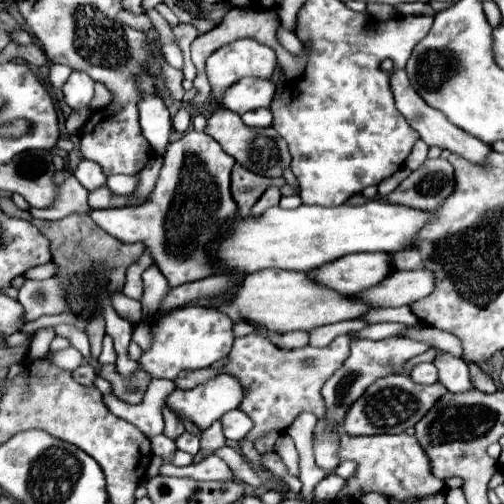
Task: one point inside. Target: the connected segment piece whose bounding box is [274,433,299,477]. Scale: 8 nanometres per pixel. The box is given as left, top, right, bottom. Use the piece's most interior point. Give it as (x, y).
(284, 447)

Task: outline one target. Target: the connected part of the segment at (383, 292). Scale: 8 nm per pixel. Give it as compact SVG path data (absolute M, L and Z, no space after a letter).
M414 269L394 271L390 273L390 277L386 277L386 281L382 281L382 285L366 289L366 293L358 297L374 307L400 307L428 297L432 291L434 273L430 273L430 269Z

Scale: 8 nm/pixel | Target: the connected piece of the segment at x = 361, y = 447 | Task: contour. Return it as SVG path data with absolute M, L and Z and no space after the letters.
M342 435L340 457L356 463L356 473L346 479L344 489L338 493L338 501L358 501L364 493L376 491L394 501L414 501L426 495L440 493L446 489L444 479L432 475L432 465L426 453L422 453L422 445L414 435L372 435L372 437L350 437Z

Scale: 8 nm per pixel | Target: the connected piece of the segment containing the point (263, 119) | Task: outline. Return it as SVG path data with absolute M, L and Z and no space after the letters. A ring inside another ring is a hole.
M254 109L242 115L242 121L250 127L270 127L272 125L272 111L270 109Z

